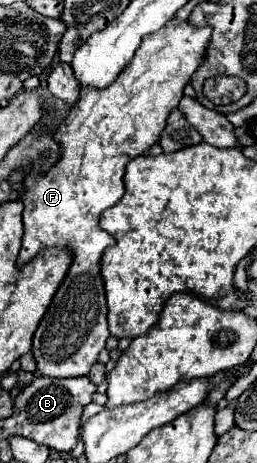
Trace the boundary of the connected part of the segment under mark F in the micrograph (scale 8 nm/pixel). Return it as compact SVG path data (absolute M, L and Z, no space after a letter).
M173 17L171 21L167 21L167 25L165 25L163 29L159 29L159 31L155 31L155 33L143 37L141 47L135 51L135 57L127 63L127 67L123 69L123 73L119 73L119 77L117 77L107 89L81 89L81 97L79 97L77 105L71 107L69 117L63 121L63 125L61 125L61 127L57 129L57 133L53 135L53 139L59 143L61 149L59 149L59 159L57 159L57 163L49 169L49 173L47 173L47 175L41 175L41 177L27 175L27 179L25 179L27 185L25 185L25 193L23 193L23 203L25 203L25 211L23 211L23 239L21 239L21 253L19 253L19 261L17 261L17 263L23 265L23 263L31 261L41 249L45 249L45 247L55 247L55 245L65 245L65 247L73 249L73 253L75 253L69 273L67 273L63 285L59 287L59 291L55 293L53 303L51 303L51 307L47 309L45 317L41 319L39 329L35 331L35 337L33 337L33 349L31 349L31 351L33 351L33 357L35 357L35 361L37 361L39 375L57 377L57 379L59 379L59 377L81 377L81 375L87 375L89 369L91 369L91 365L97 361L99 351L105 349L105 341L107 341L107 337L109 337L109 325L107 325L107 301L105 301L103 279L101 279L101 273L99 273L99 261L101 261L103 251L105 251L107 247L115 245L115 241L113 241L113 237L111 237L107 231L103 231L103 229L99 227L99 215L101 215L107 207L113 207L113 205L123 197L123 193L125 193L125 185L123 185L125 165L127 165L131 159L135 159L137 155L145 155L145 153L149 151L149 147L155 145L155 143L159 141L159 137L161 137L161 133L163 133L163 129L165 129L165 125L167 125L169 113L179 105L179 101L181 101L181 97L183 97L185 85L189 83L191 75L199 69L199 65L201 65L203 59L205 59L205 53L207 53L207 47L209 47L209 39L211 39L211 27L193 27L193 25L189 23L189 19L181 21L181 19L177 19L177 17Z

